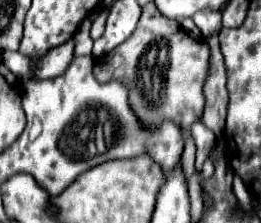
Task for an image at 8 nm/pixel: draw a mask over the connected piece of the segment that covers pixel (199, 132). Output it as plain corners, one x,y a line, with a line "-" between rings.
194,122
194,126
190,130
196,140
196,168
202,170
202,164
210,156
210,148
216,142
216,136
214,136
214,132
206,132
202,128
202,122

